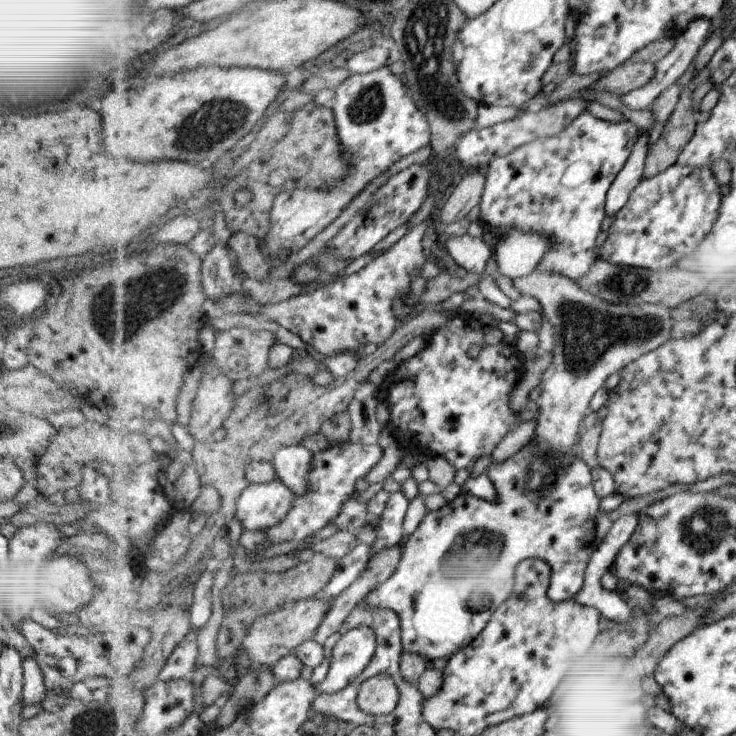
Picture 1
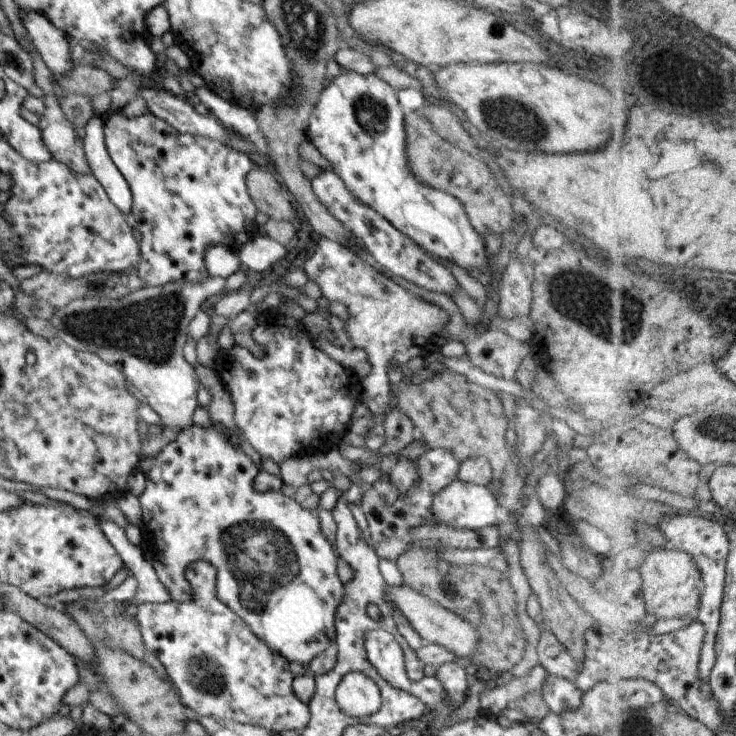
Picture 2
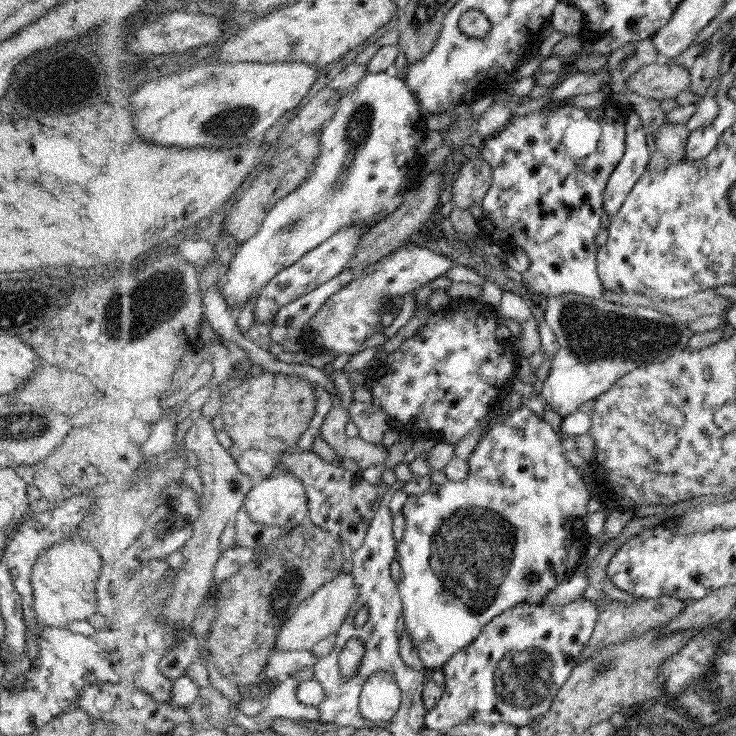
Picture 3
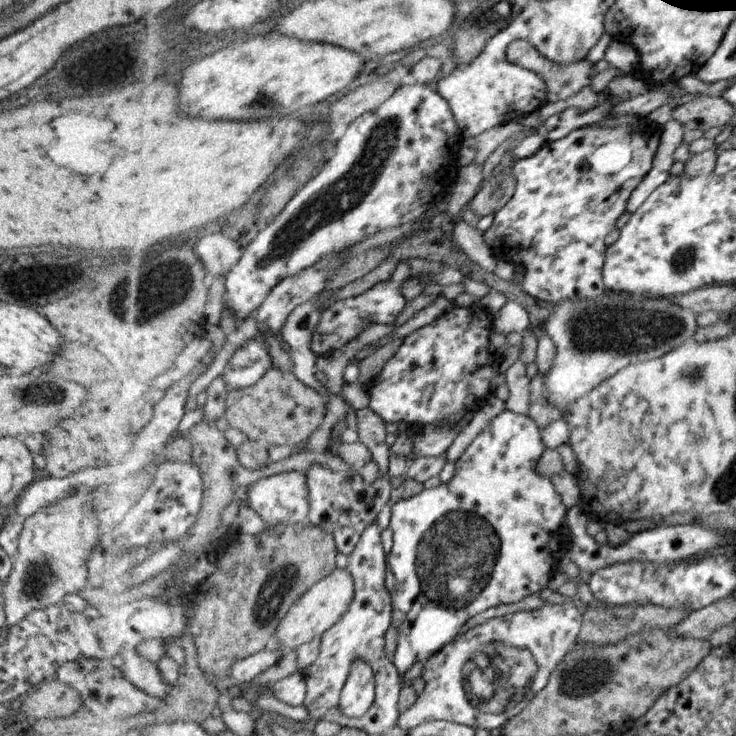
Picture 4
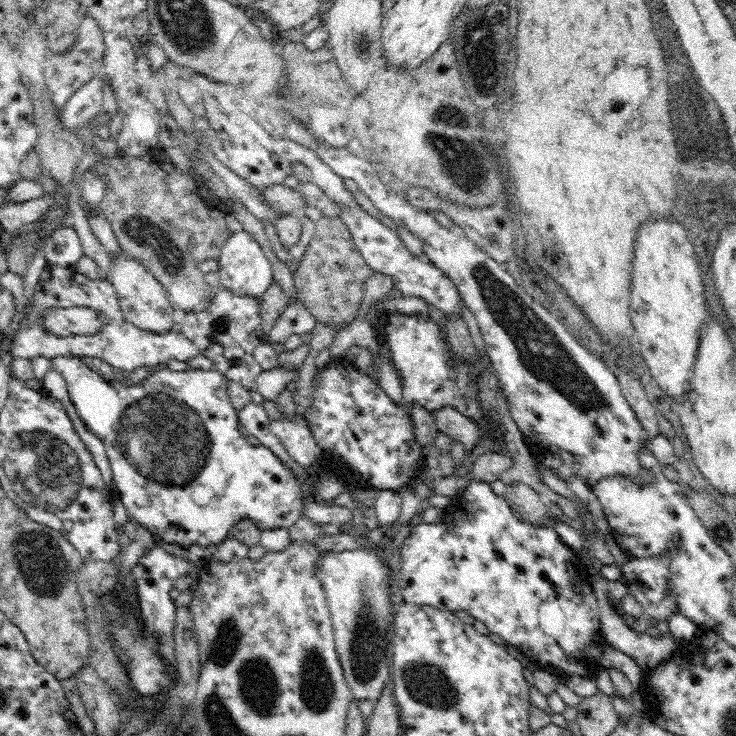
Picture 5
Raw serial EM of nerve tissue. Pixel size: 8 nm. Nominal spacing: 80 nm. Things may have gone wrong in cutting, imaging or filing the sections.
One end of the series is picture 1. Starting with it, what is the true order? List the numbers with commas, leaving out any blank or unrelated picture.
1, 2, 3, 4, 5

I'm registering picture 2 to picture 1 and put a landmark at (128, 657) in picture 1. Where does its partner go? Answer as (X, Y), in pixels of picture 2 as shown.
(607, 657)

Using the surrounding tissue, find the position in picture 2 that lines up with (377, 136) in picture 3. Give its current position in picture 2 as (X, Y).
(354, 139)

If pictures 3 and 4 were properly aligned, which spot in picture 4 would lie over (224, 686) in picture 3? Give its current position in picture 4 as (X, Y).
(209, 676)

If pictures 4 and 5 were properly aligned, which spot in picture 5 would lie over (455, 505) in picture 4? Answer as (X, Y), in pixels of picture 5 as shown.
(215, 447)

